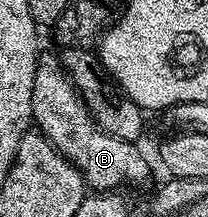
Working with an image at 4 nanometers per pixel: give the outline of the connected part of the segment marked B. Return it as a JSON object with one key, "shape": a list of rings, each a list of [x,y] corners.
{"shape":[[[39,54],[38,65],[34,68],[32,81],[33,126],[45,135],[66,160],[78,168],[86,178],[87,188],[98,193],[126,189],[122,187],[142,187],[150,179],[150,163],[142,156],[137,142],[129,143],[120,137],[112,137],[95,124],[92,113],[82,100],[82,94],[74,86],[73,79],[62,68],[62,60],[57,54]]]}

